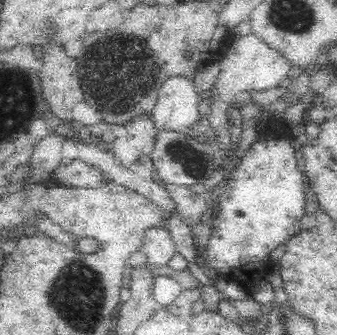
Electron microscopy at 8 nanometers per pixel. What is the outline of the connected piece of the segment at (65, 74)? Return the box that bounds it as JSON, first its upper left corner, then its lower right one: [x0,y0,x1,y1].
[40,46,84,122]

